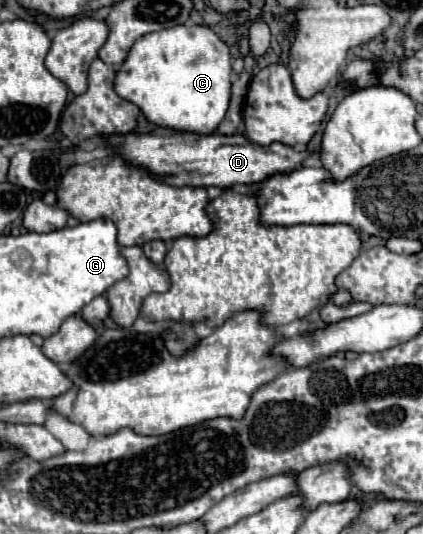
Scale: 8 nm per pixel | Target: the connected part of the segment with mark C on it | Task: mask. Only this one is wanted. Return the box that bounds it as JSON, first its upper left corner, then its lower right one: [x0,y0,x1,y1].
[116,24,232,134]

